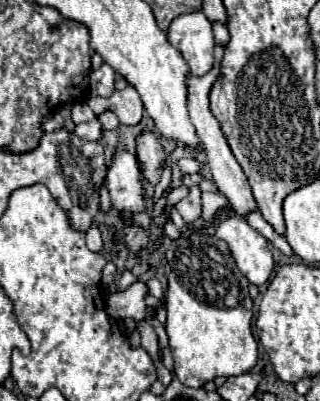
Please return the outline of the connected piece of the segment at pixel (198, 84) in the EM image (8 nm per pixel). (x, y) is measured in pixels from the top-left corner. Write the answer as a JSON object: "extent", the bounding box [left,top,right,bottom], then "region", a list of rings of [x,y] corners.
{"extent":[187,45,257,215],"region":[[[217,45],[215,47],[215,65],[213,69],[207,73],[207,75],[201,75],[201,77],[195,77],[195,75],[187,75],[187,107],[189,107],[189,117],[191,117],[191,123],[195,125],[195,133],[199,137],[199,141],[203,143],[203,149],[205,149],[205,157],[207,157],[207,165],[211,167],[211,175],[213,175],[213,181],[217,183],[219,191],[225,193],[225,197],[229,199],[229,205],[235,209],[237,215],[245,215],[253,209],[257,209],[257,203],[253,199],[253,193],[251,193],[251,187],[249,187],[249,181],[241,169],[241,165],[237,163],[235,155],[231,153],[231,147],[221,131],[221,125],[219,121],[215,119],[215,115],[211,113],[209,109],[209,91],[213,87],[213,83],[217,81],[219,77],[219,69],[221,69],[221,59],[223,59],[223,47]]]}

